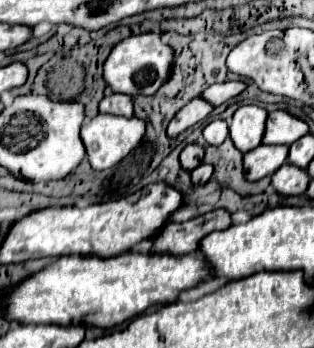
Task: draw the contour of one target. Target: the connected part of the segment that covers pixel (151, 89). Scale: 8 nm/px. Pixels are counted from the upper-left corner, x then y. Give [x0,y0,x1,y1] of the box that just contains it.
[104,32,172,98]

